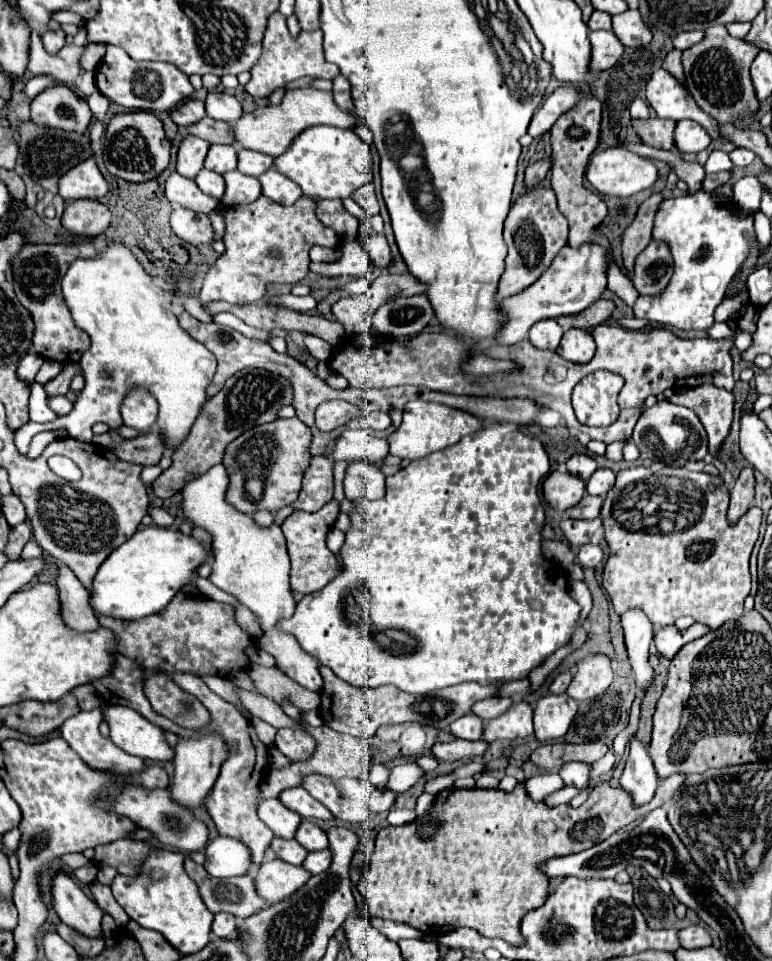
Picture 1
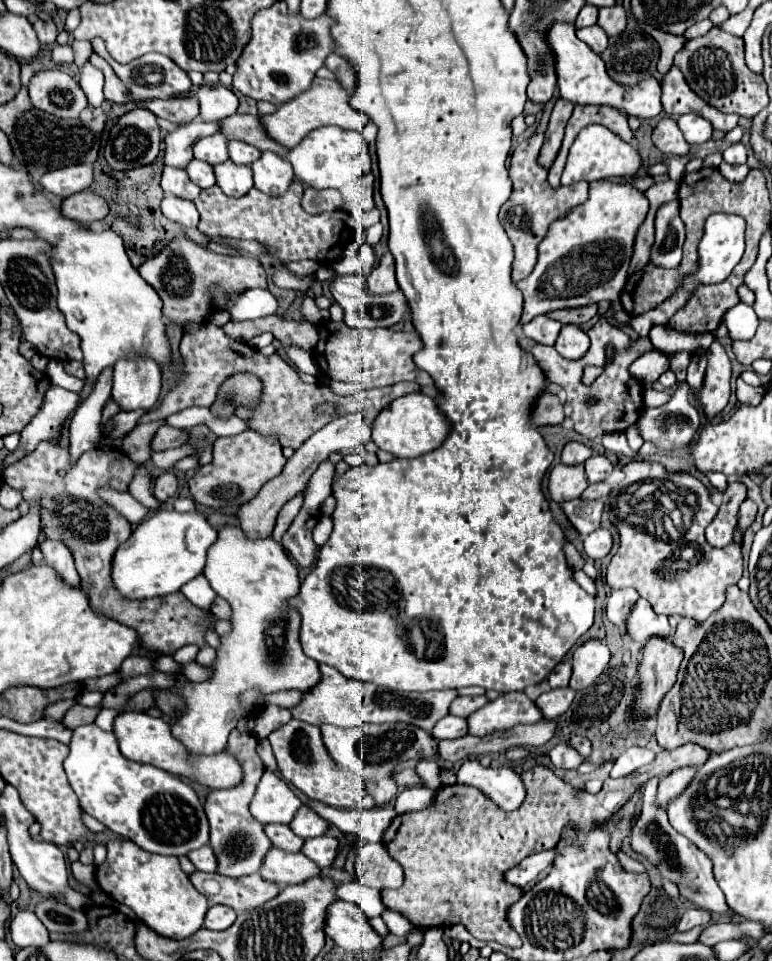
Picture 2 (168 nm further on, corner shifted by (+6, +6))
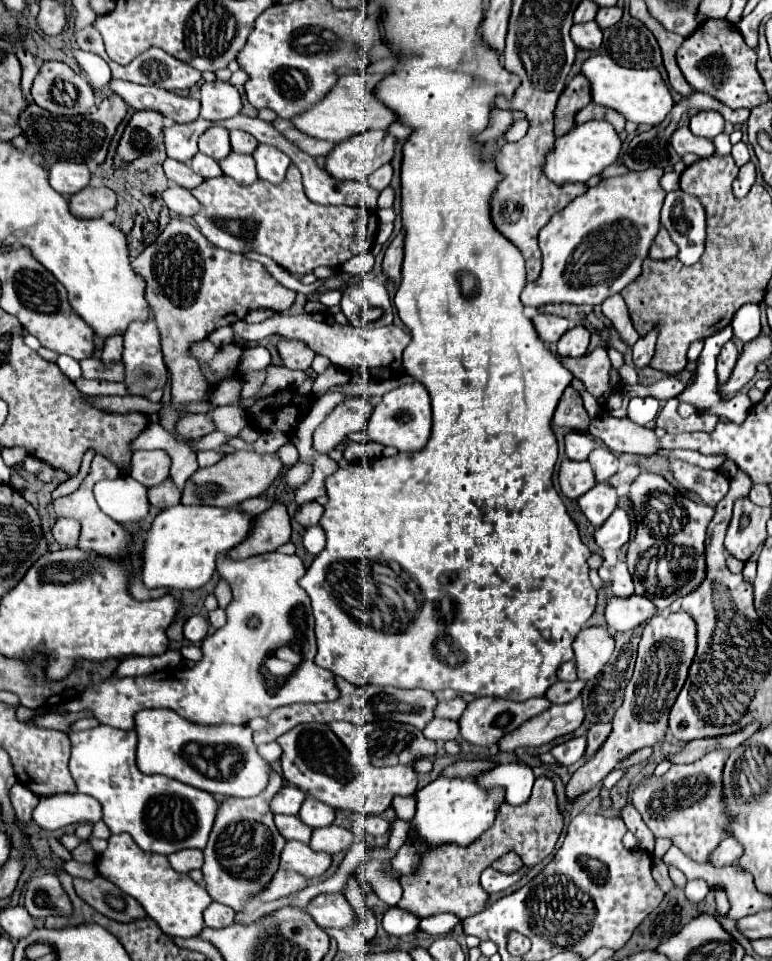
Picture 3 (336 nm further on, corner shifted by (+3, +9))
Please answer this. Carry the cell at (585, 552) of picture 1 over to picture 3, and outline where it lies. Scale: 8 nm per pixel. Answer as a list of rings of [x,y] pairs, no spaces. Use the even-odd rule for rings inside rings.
[[[618,507],[606,519],[606,523],[600,529],[596,529],[594,537],[596,537],[596,543],[601,549],[601,555],[607,567],[612,567],[617,562],[620,547],[630,539],[630,529],[632,529],[630,515],[624,507]]]

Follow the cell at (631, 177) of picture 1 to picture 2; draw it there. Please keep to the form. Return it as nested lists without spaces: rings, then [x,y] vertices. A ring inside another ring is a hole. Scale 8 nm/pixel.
[[[593,124],[583,128],[583,132],[575,138],[573,146],[569,148],[567,164],[561,176],[561,184],[573,184],[579,180],[593,182],[593,180],[607,180],[607,178],[635,178],[641,170],[641,156],[639,152],[623,142],[619,136],[609,132],[605,126]]]

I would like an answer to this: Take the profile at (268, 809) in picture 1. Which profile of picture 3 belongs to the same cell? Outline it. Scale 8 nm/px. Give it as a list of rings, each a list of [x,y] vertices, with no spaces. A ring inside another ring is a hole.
[[[286,785],[276,793],[272,799],[272,813],[284,813],[284,815],[298,815],[302,803],[306,799],[306,793],[302,789],[296,789],[294,785]]]

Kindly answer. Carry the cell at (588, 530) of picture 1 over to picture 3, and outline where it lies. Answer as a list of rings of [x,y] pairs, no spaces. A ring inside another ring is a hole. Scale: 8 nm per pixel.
[[[596,483],[592,491],[584,493],[578,499],[578,505],[580,505],[582,513],[588,517],[588,521],[594,527],[600,527],[606,521],[606,517],[616,509],[618,495],[616,495],[616,489],[612,485]]]

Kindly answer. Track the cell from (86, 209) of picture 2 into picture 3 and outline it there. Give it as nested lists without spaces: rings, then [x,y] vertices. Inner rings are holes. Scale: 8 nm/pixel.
[[[86,187],[70,197],[70,213],[74,217],[100,217],[104,211],[116,207],[116,193],[108,187]]]

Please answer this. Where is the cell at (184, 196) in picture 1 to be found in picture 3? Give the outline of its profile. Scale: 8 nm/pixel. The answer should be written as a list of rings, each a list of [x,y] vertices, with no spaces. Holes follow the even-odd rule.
[[[166,159],[164,161],[164,173],[170,183],[176,183],[184,189],[194,189],[202,183],[202,177],[192,171],[188,163],[180,163],[176,159]]]

